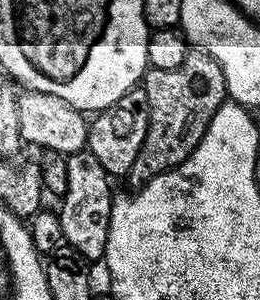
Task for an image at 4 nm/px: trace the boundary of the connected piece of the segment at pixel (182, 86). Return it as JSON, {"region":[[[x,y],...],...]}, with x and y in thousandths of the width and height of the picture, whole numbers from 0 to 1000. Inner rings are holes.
{"region":[[[785,173],[723,177],[712,213],[685,227],[569,230],[542,263],[542,297],[573,333],[573,427],[558,480],[481,583],[492,623],[531,627],[619,587],[638,567],[696,550],[773,480],[835,360],[877,337],[865,253],[827,197]]]}

